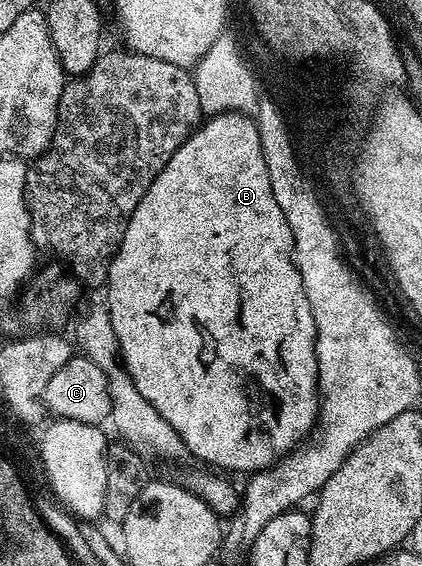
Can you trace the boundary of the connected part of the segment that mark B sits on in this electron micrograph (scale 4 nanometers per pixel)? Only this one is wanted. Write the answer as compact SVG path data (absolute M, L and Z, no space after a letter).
M221 113L208 117L173 152L165 168L155 177L149 192L137 204L125 236L115 253L115 259L107 268L105 303L112 317L117 334L119 357L133 384L149 402L173 426L184 442L186 453L192 458L208 462L208 467L219 472L236 470L250 476L260 470L269 470L281 456L291 453L310 435L319 416L319 365L315 355L315 321L309 308L309 296L305 296L303 281L295 266L295 241L289 232L289 220L281 212L281 204L273 197L269 184L269 168L265 168L265 156L261 152L261 136L255 121L246 114Z

